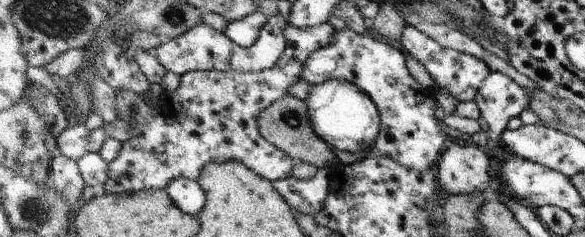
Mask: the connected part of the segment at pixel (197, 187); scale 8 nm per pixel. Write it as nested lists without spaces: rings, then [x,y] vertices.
[[[176,178],[167,191],[182,210],[199,217],[208,204],[207,190],[200,181],[191,178]]]

